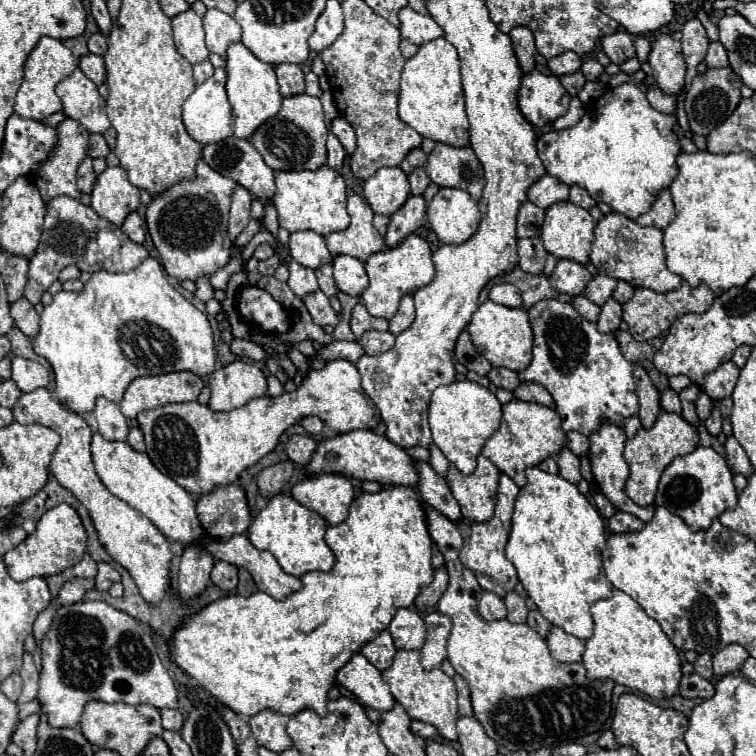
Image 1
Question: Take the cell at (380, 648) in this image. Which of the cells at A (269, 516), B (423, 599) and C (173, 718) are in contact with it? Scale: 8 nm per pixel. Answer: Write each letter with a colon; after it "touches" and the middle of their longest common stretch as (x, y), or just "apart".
A: apart
B: apart
C: apart

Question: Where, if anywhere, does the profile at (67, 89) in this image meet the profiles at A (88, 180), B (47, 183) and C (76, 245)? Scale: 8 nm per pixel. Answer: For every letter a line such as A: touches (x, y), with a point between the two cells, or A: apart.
A: apart
B: touches (79, 123)
C: apart

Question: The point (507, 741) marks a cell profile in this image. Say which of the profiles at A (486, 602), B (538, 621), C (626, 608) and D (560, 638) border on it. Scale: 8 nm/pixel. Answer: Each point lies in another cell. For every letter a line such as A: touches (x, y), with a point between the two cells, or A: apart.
A: touches (481, 615)
B: touches (535, 631)
C: touches (597, 678)
D: touches (557, 659)

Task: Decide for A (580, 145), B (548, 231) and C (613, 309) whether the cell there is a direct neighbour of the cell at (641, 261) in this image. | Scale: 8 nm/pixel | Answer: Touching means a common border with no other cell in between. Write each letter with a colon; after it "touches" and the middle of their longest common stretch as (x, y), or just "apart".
A: touches (624, 215)
B: touches (591, 242)
C: apart

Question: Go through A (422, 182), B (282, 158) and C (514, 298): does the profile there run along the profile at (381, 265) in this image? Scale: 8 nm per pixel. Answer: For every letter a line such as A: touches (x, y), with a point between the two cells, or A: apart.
A: apart
B: apart
C: apart

